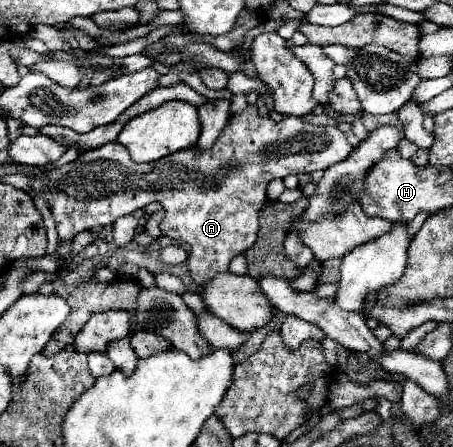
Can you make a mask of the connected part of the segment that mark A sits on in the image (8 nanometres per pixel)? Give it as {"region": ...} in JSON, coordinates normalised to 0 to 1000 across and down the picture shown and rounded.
{"region":[[[543,237],[543,246],[508,264],[481,318],[468,327],[468,336],[450,345],[437,336],[428,340],[428,331],[415,331],[384,340],[380,349],[353,353],[336,367],[300,367],[274,327],[265,327],[260,318],[243,318],[177,345],[172,358],[150,362],[132,376],[75,380],[66,371],[44,371],[35,389],[62,394],[71,425],[84,438],[97,438],[97,452],[110,465],[115,488],[124,497],[132,541],[146,541],[185,515],[230,510],[247,501],[256,488],[291,479],[296,470],[349,447],[369,479],[353,501],[358,523],[380,537],[402,537],[419,546],[415,604],[424,626],[437,640],[450,640],[468,622],[477,622],[477,613],[499,609],[508,582],[543,564],[565,541],[570,474],[574,461],[587,452],[587,416],[596,403],[631,398],[636,389],[720,380],[728,367],[768,353],[773,340],[777,327],[768,322],[764,300],[742,282],[702,282],[675,268],[662,268],[662,277],[653,277],[653,268],[605,273],[600,264],[578,264],[565,237]]]}

